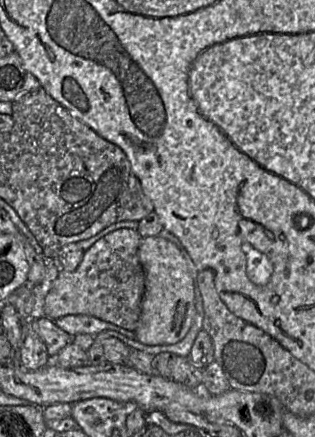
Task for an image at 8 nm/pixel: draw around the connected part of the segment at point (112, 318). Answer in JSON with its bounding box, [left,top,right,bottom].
[44,228,145,331]

